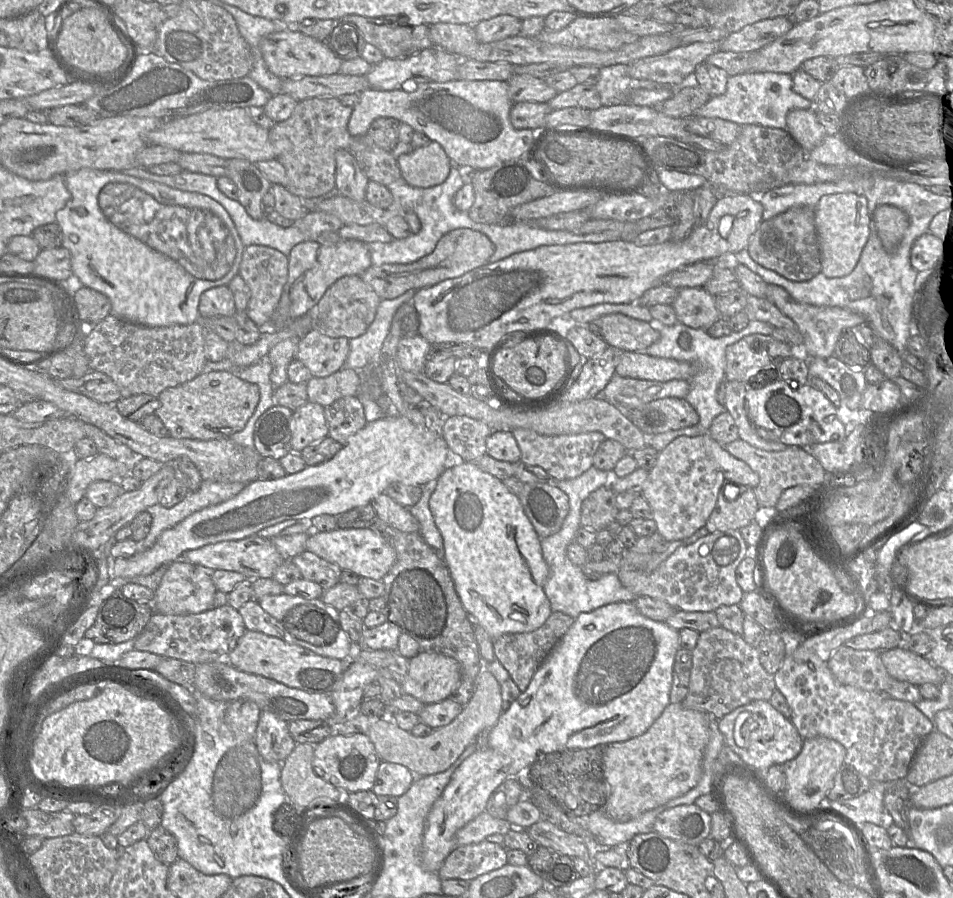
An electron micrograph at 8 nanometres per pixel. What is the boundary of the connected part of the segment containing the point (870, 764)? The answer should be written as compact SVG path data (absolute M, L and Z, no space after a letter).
M786 654L773 676L791 708L790 720L801 737L822 736L838 741L846 750L844 763L871 781L904 779L922 741L935 730L933 722L913 703L844 685L822 660L804 662Z

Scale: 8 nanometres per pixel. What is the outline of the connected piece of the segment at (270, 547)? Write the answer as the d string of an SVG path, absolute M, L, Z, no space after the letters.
M256 535L240 540L222 541L191 549L182 554L184 560L202 565L211 570L234 571L243 574L253 582L258 578L273 578L273 574L286 559L278 552L270 539Z

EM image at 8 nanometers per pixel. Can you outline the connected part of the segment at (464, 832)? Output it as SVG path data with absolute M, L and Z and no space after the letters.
M484 811L457 831L456 844L458 846L476 844L492 834L505 835L511 828L513 826L507 820L495 818Z

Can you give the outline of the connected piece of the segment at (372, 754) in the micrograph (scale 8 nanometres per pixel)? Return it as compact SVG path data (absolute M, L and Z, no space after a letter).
M333 733L315 745L312 765L315 773L319 777L331 783L334 787L341 790L343 792L342 794L344 794L371 790L381 762L382 760L377 754L374 745L366 734L353 734L346 736L339 733Z

